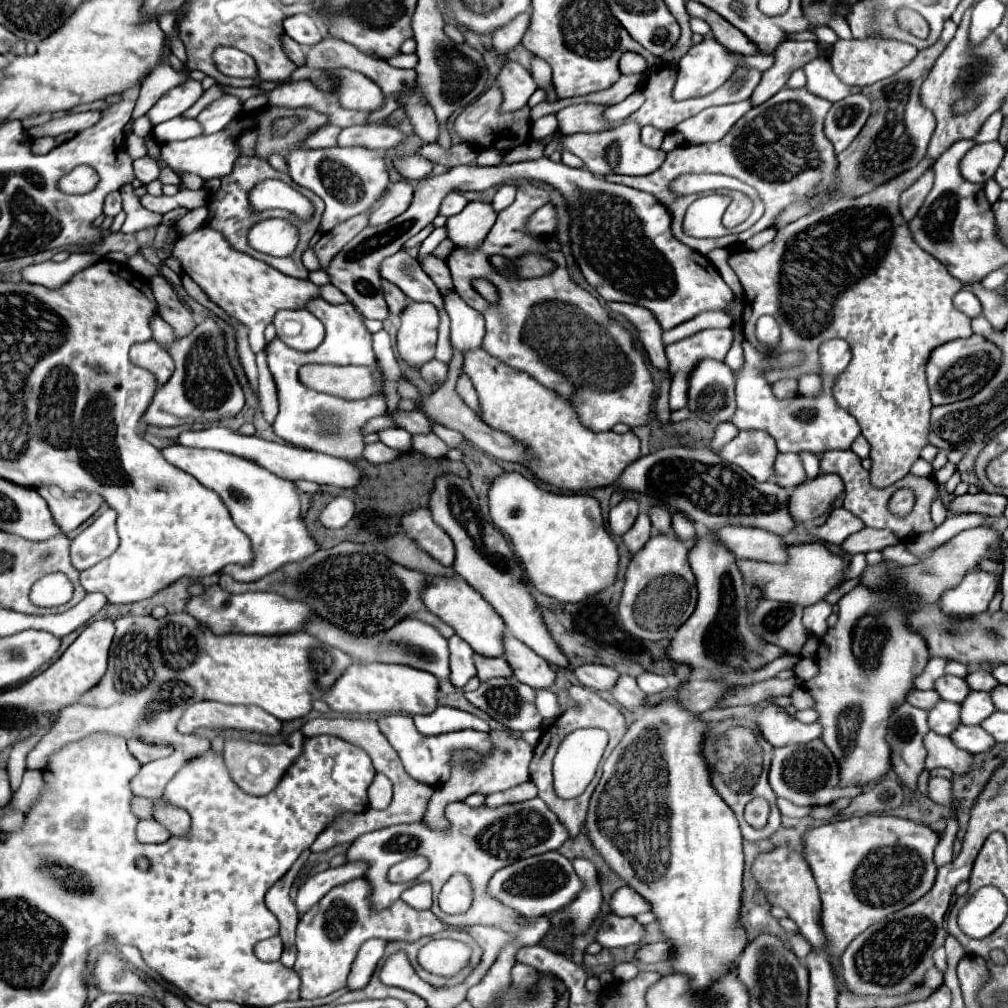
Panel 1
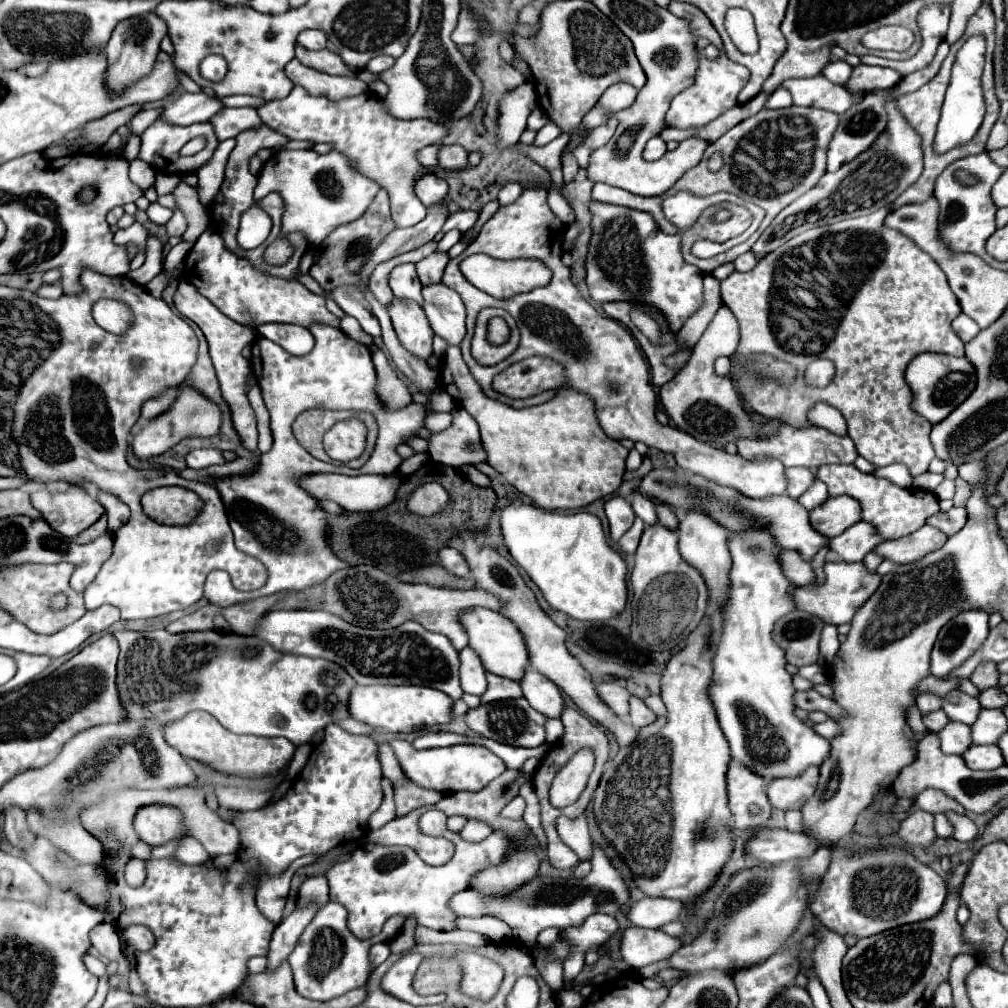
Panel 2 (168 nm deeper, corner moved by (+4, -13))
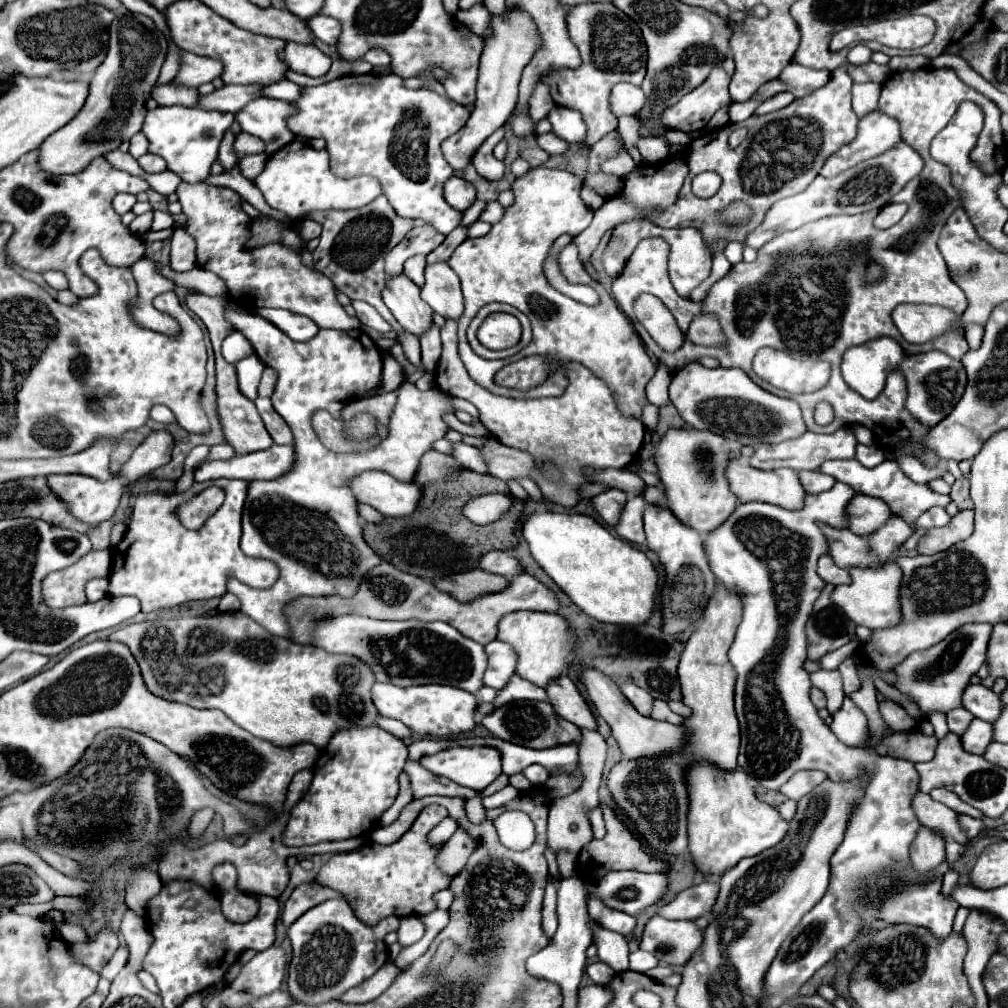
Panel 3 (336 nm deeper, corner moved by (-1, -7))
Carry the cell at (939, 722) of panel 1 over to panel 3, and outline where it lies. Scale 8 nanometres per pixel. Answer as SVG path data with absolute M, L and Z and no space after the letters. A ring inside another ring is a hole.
M974 718L972 726L968 726L966 734L962 736L962 746L964 746L964 750L968 750L968 752L972 752L972 754L984 754L986 748L988 748L988 744L994 740L992 732L994 732L994 730L992 730L992 724Z

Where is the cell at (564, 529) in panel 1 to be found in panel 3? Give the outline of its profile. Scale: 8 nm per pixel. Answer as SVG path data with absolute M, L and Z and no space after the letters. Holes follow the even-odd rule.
M532 514L522 534L530 546L530 554L542 570L570 596L570 600L598 622L636 626L648 622L656 606L658 570L640 550L618 540L602 524L582 514Z

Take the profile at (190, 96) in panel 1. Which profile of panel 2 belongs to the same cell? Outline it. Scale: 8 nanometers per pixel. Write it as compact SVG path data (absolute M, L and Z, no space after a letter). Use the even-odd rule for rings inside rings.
M183 92L163 108L159 118L167 120L169 124L189 126L189 124L195 124L195 122L207 122L221 108L223 106L221 106L219 98L215 98L215 96L211 98L203 92L199 92L199 94Z

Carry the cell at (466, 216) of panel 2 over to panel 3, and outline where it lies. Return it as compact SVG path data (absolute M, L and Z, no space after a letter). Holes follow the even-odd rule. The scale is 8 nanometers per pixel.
M490 202L486 206L486 210L480 214L480 220L488 222L488 224L496 224L496 222L500 222L502 216L504 216L504 206L500 202Z

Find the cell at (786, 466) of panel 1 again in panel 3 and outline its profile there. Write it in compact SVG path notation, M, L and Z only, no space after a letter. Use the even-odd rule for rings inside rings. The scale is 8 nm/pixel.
M814 470L814 472L800 472L798 474L800 476L800 482L802 482L802 486L804 486L804 490L808 492L808 494L820 494L820 492L824 492L824 490L830 490L832 486L834 486L834 478L830 478L830 476L826 476L826 474L820 474L818 470Z

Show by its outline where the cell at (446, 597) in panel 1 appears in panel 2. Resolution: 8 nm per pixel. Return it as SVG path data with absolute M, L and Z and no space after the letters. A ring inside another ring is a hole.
M469 608L459 616L459 624L463 626L465 634L467 634L467 646L477 652L483 668L491 674L503 676L503 678L511 678L511 680L521 680L529 660L527 660L527 650L523 644L523 636L519 636L519 630L515 628L515 624L511 624L505 616L501 616L495 610L489 608Z

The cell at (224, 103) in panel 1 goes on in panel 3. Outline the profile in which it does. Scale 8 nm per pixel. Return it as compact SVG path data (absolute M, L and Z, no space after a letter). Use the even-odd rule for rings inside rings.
M258 98L240 110L240 114L236 114L236 120L242 126L242 132L264 140L266 156L270 156L294 140L294 134L290 132L286 120L296 112L298 110L292 102Z

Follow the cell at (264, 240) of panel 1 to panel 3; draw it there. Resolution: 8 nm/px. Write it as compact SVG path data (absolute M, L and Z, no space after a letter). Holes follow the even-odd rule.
M290 142L284 150L278 150L266 160L264 170L254 178L256 188L264 194L266 202L282 212L286 212L294 220L302 220L308 210L348 210L348 208L362 208L370 204L376 196L380 196L380 182L372 176L358 176L352 180L336 178L328 164L326 150L314 150L306 142Z

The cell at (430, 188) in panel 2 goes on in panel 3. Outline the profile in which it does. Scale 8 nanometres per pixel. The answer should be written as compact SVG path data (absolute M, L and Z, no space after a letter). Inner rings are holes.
M452 176L444 186L444 198L452 208L464 212L476 202L476 188L470 182Z

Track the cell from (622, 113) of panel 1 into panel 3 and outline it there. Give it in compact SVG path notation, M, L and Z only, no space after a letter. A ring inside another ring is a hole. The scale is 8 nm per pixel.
M620 150L620 154L616 158L604 162L604 170L610 170L612 174L618 174L622 178L630 176L636 168L638 168L638 164L632 160L630 154L624 154L624 150Z

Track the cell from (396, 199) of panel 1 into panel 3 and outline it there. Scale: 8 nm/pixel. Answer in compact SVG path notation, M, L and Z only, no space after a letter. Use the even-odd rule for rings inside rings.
M396 74L342 76L322 86L302 88L302 96L296 106L298 114L288 120L288 128L296 136L324 138L326 152L330 154L330 168L338 178L354 178L362 174L376 176L382 184L382 194L388 198L396 214L404 218L424 220L440 234L450 234L460 224L462 212L454 210L444 198L444 182L452 178L452 168L444 160L440 144L448 136L456 134L470 118L470 112L464 106L432 90L410 90L404 86L404 78Z

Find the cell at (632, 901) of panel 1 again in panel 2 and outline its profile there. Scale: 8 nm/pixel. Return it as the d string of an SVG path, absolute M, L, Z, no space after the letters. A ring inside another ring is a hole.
M643 898L633 902L627 910L627 920L637 928L659 928L667 922L673 922L681 914L681 904L675 900L663 898Z

